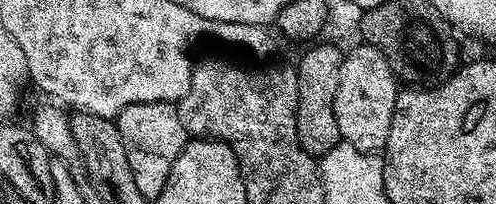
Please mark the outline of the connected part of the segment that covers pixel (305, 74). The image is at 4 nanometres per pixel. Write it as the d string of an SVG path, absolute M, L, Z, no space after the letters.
M314 46L296 62L298 72L298 103L296 104L296 132L304 152L315 156L326 154L342 141L340 124L336 124L336 88L340 88L340 68L343 47Z

